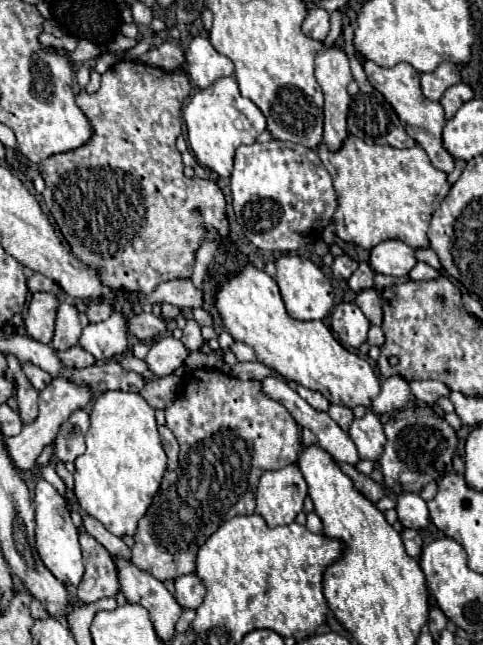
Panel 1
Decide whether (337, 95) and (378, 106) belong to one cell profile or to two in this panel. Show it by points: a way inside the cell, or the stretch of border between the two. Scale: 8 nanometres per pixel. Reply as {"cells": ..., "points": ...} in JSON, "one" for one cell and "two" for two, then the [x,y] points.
{"cells":"two","points":[[349,134],[347,128],[347,116],[351,97]]}

